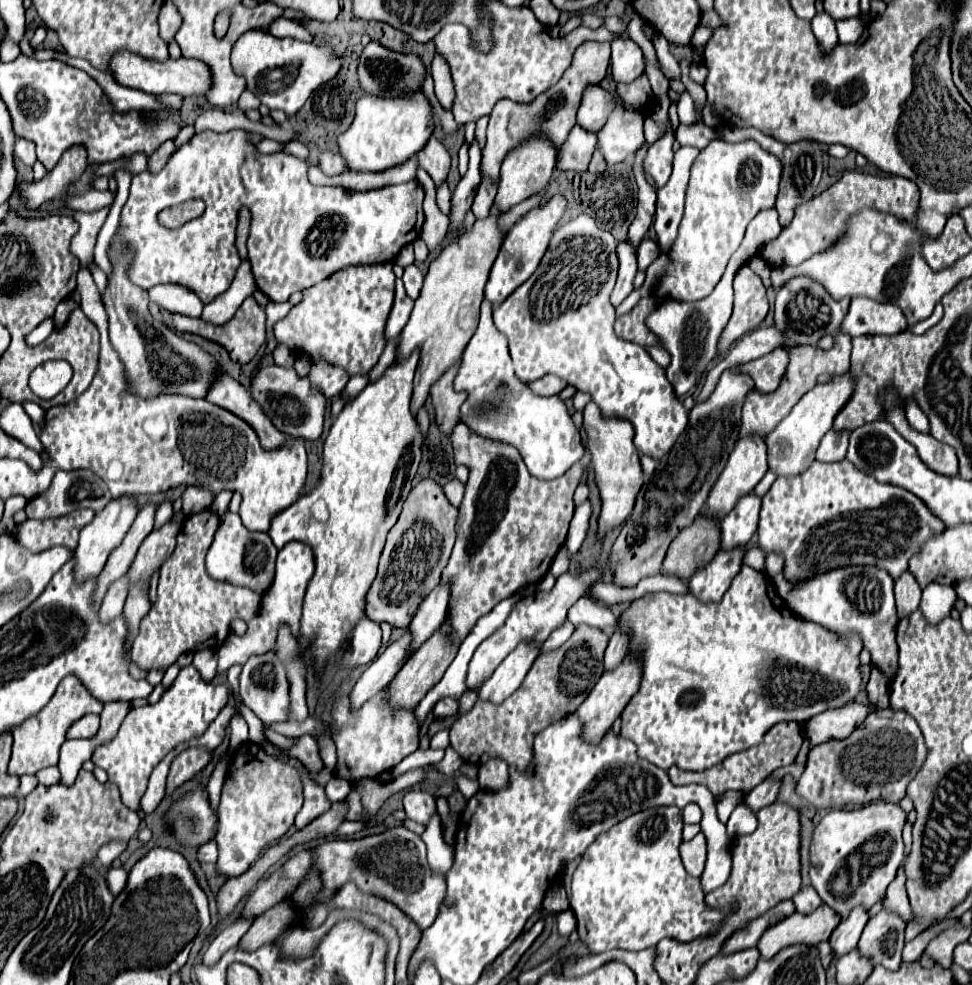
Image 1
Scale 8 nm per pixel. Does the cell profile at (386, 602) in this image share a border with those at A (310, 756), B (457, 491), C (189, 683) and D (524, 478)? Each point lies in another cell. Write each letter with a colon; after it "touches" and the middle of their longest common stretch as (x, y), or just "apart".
A: apart
B: touches (448, 498)
C: apart
D: touches (452, 546)

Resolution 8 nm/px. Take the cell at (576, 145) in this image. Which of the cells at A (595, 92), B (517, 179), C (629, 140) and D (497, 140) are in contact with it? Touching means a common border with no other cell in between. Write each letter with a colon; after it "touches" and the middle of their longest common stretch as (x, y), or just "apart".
A: touches (584, 128)
B: touches (556, 158)
C: touches (597, 140)
D: touches (567, 135)

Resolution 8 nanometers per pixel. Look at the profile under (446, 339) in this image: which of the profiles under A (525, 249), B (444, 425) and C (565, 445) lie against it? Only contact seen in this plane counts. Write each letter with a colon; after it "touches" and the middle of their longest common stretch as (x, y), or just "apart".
A: touches (492, 266)
B: touches (436, 380)
C: touches (475, 329)

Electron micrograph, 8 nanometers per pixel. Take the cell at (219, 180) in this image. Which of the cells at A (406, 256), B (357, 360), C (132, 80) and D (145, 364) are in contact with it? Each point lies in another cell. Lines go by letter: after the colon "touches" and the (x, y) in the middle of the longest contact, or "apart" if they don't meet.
A: touches (400, 249)
B: touches (345, 267)
C: apart
D: touches (127, 275)

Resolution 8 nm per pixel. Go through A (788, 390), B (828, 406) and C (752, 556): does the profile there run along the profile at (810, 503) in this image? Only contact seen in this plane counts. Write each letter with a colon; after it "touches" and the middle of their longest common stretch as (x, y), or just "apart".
A: apart
B: touches (799, 473)
C: touches (761, 550)

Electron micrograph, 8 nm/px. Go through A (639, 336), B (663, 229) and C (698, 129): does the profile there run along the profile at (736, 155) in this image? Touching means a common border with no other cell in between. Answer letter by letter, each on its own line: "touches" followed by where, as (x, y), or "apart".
A: touches (656, 298)
B: touches (684, 200)
C: touches (709, 142)

